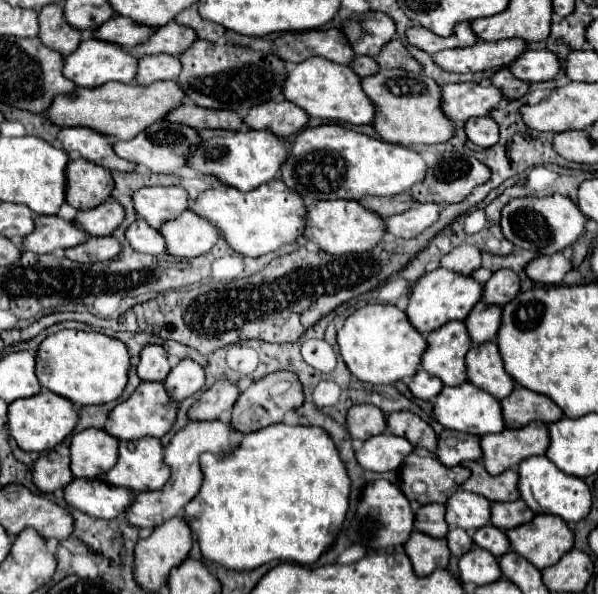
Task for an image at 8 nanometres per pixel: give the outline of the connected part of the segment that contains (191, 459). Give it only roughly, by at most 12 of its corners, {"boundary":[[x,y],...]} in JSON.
{"boundary":[[189,422],[165,448],[169,482],[135,494],[139,530],[181,514],[199,492],[199,454],[237,446],[225,422]]}

